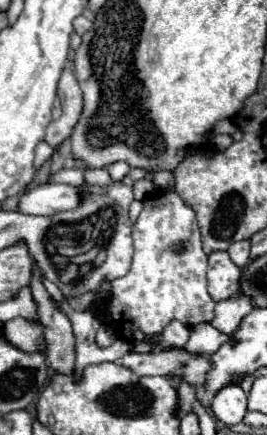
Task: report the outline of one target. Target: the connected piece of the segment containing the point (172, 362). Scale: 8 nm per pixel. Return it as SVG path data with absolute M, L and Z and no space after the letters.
M170 349L160 353L126 353L122 365L136 375L172 375L190 385L204 385L210 369L208 355L192 355L184 349Z

